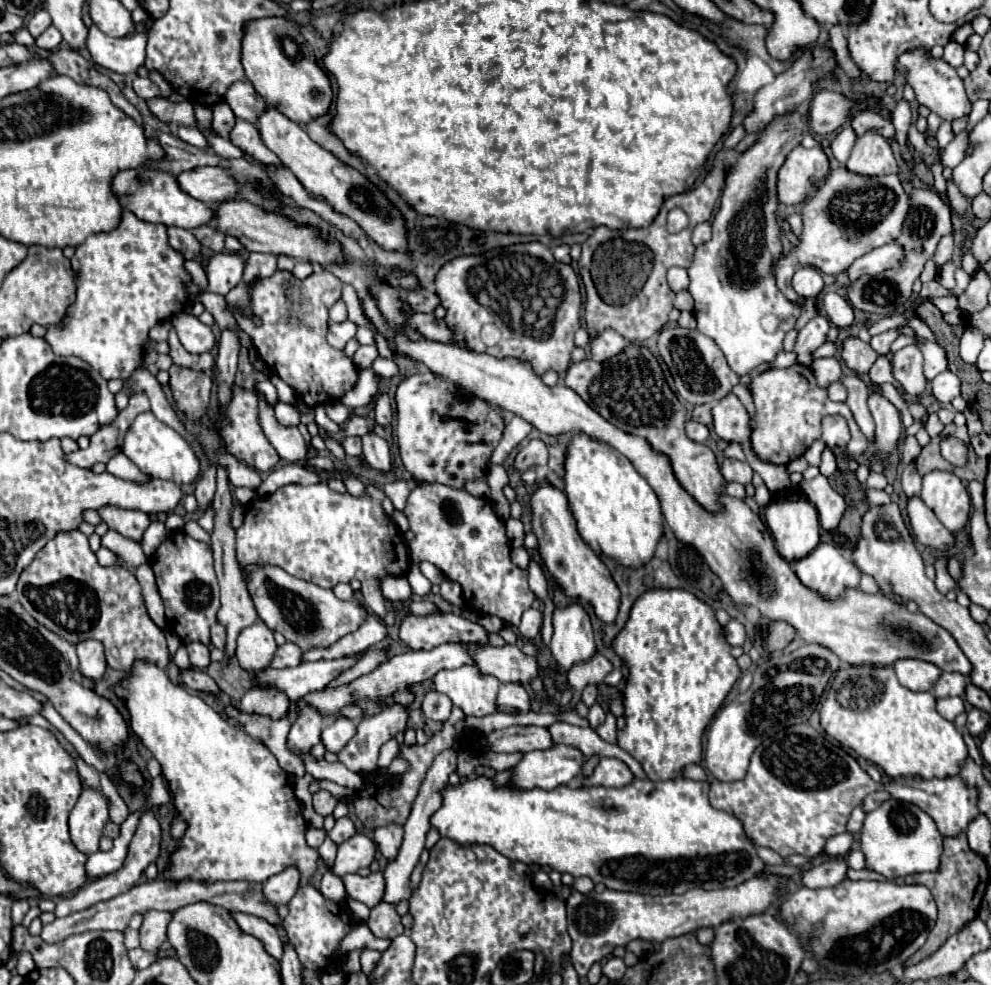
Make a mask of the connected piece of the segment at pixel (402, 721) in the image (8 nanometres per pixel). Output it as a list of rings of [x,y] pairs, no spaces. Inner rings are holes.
[[[389,707],[379,715],[361,719],[355,737],[337,753],[339,761],[353,773],[371,775],[377,771],[381,745],[393,739],[407,727],[407,709]]]

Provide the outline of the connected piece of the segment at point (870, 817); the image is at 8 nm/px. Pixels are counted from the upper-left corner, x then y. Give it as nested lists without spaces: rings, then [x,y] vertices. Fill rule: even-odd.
[[[889,799],[875,811],[867,813],[861,829],[861,851],[867,859],[867,867],[891,881],[915,873],[937,871],[943,853],[943,839],[933,819],[917,805]]]

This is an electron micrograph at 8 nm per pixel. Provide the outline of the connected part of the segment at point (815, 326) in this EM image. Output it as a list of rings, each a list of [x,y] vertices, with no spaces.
[[[813,317],[797,335],[793,351],[797,353],[797,363],[811,365],[813,363],[813,351],[821,347],[827,341],[827,331],[831,323],[827,317]]]

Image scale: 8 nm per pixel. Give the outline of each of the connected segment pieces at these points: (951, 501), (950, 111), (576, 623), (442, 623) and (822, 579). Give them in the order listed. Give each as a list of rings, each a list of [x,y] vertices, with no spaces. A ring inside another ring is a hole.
[[[931,471],[923,477],[921,499],[949,531],[963,531],[969,521],[971,499],[957,475],[947,471]]]
[[[917,49],[901,55],[899,67],[907,71],[907,83],[915,89],[917,101],[925,105],[929,111],[937,113],[943,121],[955,121],[971,113],[971,101],[965,93],[963,81],[959,79],[957,71],[949,67],[943,59],[931,59],[923,49]]]
[[[581,603],[555,607],[553,639],[549,647],[561,671],[567,671],[575,661],[591,659],[595,655],[591,619]]]
[[[433,613],[433,615],[405,615],[399,625],[399,639],[409,649],[433,649],[441,643],[469,643],[487,641],[489,645],[505,645],[497,633],[487,633],[481,625],[469,623],[461,615]]]
[[[819,543],[807,557],[795,561],[795,573],[801,579],[801,583],[821,595],[827,595],[829,599],[837,599],[837,595],[841,595],[841,591],[845,587],[857,587],[859,585],[859,569],[843,557],[841,549],[829,543]]]

